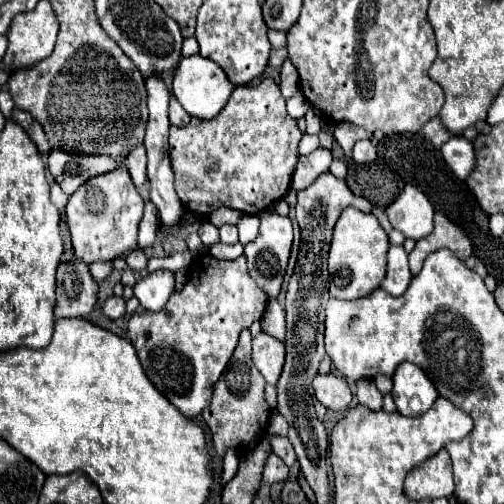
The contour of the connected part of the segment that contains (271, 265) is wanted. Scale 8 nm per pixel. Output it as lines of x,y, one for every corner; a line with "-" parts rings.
272,211
272,213
262,213
260,215
260,233
254,241
250,241
244,247
244,255
248,257
248,269
254,277
254,281
260,285
260,289
264,289
264,293
270,299
276,299
276,295
280,293
282,277
284,277
286,263
288,263
288,257
290,257
292,239
294,239
292,221
288,217
282,217
276,211

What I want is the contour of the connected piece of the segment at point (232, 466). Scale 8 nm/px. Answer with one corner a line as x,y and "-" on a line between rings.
230,447
224,455
224,473
222,473
222,485
226,485
234,475
236,475
236,469
238,469
238,451
234,447

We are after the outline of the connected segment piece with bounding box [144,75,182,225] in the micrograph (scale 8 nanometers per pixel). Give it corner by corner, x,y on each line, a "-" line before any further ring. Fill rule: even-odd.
154,75
148,77
146,81
148,89
148,123
146,123
146,137
144,145
148,151
148,181
150,181
150,201
156,205
158,215
164,225
178,225
182,221
182,201
178,199
174,191
174,173
168,161
168,101
170,101
170,91
166,89
162,77

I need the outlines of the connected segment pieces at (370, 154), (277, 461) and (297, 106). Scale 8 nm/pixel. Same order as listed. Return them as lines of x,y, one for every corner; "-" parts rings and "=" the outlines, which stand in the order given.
356,141
354,149
352,149
352,159
354,163
368,163
368,161
374,161
376,159
376,149
370,141
=
270,453
268,461
266,461
266,469
264,469
264,483
276,483
276,481
286,481
288,479
288,467
284,465
284,461
280,457
276,457
274,453
=
298,93
286,101
286,109
294,119
300,119
308,111
308,101
304,101
304,97

